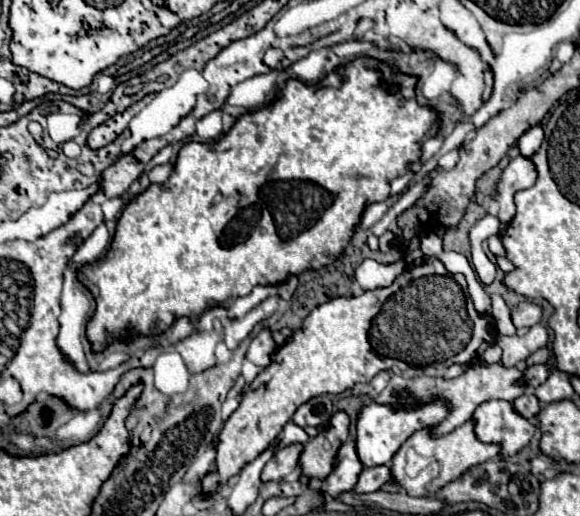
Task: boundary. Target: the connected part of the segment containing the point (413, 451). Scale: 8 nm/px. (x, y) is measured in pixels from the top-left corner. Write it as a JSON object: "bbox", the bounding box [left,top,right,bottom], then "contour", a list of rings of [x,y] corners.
{"bbox":[388,421,498,497],"contour":[[[468,421],[468,423],[460,425],[458,429],[454,429],[452,433],[448,433],[444,437],[438,437],[438,439],[430,437],[430,429],[422,429],[422,431],[414,433],[412,437],[408,437],[402,443],[402,447],[396,451],[396,455],[392,457],[392,463],[388,467],[390,467],[392,481],[396,485],[400,485],[408,495],[412,495],[412,497],[432,497],[446,483],[462,477],[466,473],[466,469],[470,469],[470,467],[474,467],[482,461],[494,459],[494,457],[498,457],[498,445],[480,443],[474,437],[474,421]]]}

